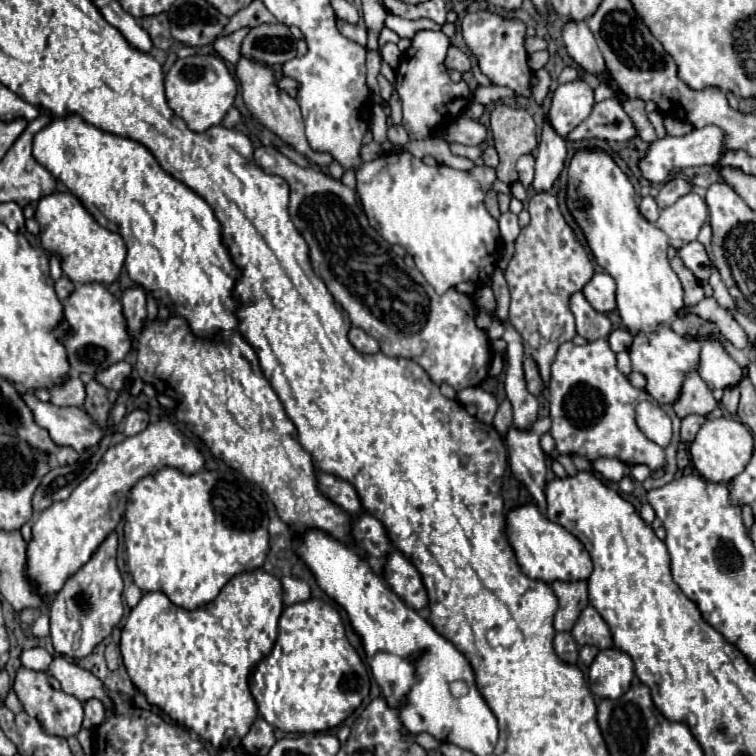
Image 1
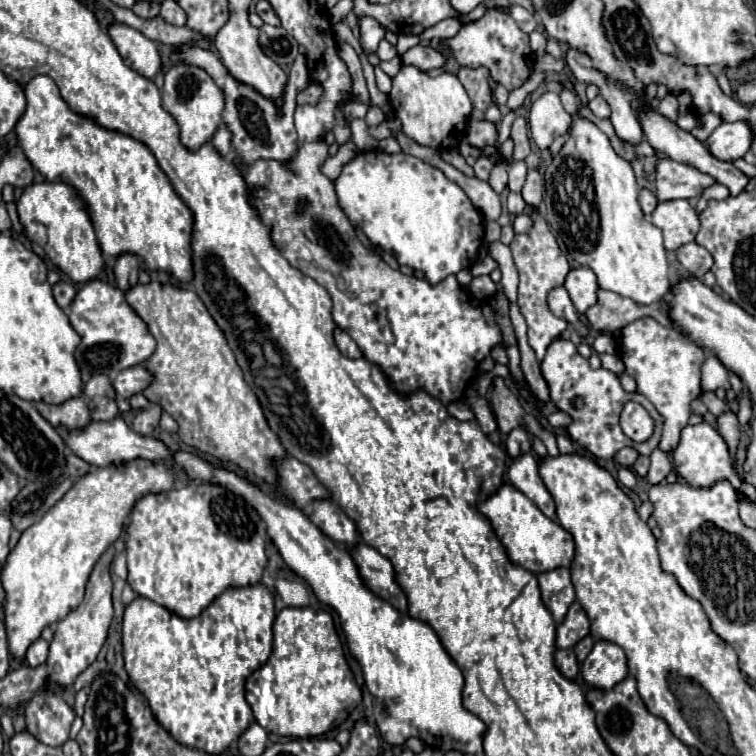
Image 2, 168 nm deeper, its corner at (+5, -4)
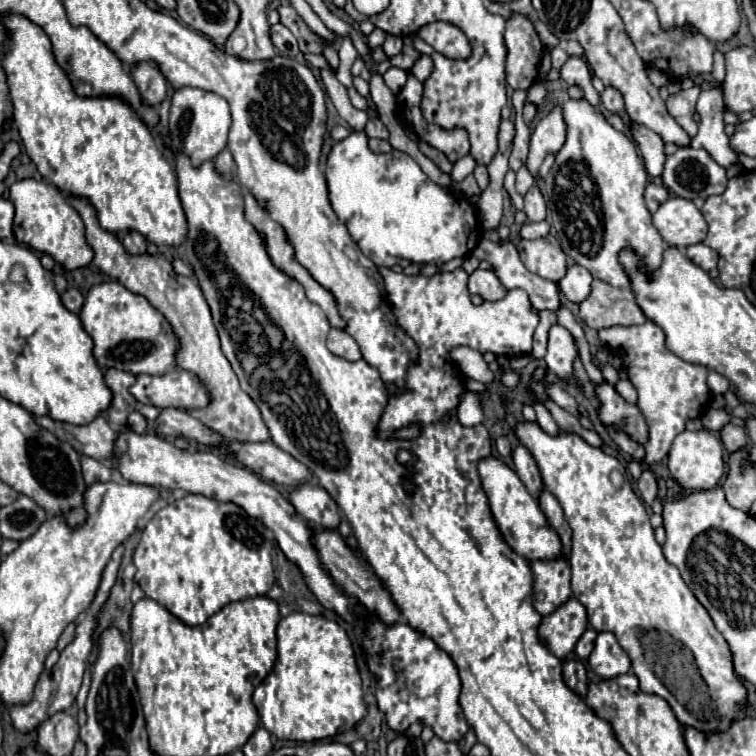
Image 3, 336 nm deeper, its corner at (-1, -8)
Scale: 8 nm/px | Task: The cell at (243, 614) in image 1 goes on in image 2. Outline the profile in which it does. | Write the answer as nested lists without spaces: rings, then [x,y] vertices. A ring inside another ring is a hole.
[[[263,585],[223,591],[199,617],[183,619],[147,597],[135,597],[123,615],[123,657],[131,683],[145,695],[157,723],[181,745],[221,755],[253,723],[245,701],[247,677],[265,665],[273,649],[273,593]]]

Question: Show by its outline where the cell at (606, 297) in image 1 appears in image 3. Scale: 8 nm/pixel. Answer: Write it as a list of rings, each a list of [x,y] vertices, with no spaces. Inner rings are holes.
[[[573,265],[573,267],[567,269],[567,275],[559,281],[559,287],[561,287],[561,293],[569,301],[581,303],[591,293],[591,283],[593,283],[591,273],[585,267]]]

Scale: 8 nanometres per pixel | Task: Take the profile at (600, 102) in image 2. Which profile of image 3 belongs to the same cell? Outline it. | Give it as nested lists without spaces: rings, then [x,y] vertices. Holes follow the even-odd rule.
[[[605,87],[605,91],[601,93],[601,103],[609,113],[617,113],[623,115],[623,97],[617,89],[613,87]]]

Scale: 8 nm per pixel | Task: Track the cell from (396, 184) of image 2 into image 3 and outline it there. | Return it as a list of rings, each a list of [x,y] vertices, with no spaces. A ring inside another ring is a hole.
[[[351,133],[347,139],[333,145],[327,157],[327,187],[331,207],[337,213],[339,221],[347,227],[353,241],[359,245],[361,253],[367,255],[375,265],[389,265],[387,259],[399,257],[417,265],[437,265],[455,259],[469,257],[481,239],[481,223],[467,199],[457,199],[447,189],[431,183],[421,167],[401,151],[391,153],[373,153],[367,145],[365,133]]]

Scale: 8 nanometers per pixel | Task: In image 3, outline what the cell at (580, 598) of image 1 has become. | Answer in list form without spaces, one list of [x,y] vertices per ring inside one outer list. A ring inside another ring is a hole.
[[[565,559],[533,561],[531,569],[535,575],[533,605],[541,615],[551,615],[573,597],[571,569]]]

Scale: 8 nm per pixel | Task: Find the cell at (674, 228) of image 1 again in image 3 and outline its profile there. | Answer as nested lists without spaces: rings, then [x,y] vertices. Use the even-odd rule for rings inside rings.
[[[669,197],[653,215],[653,225],[669,247],[679,247],[681,251],[707,237],[707,223],[701,211],[693,201],[681,197]]]

